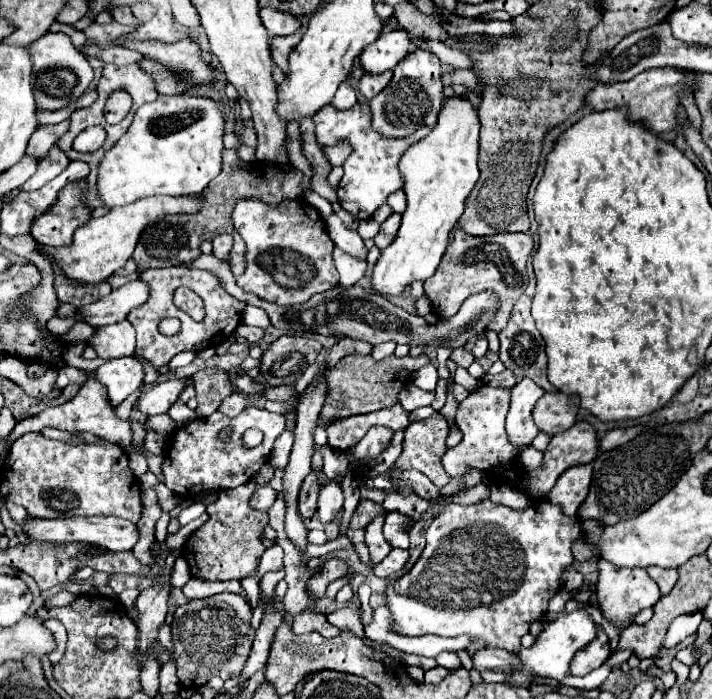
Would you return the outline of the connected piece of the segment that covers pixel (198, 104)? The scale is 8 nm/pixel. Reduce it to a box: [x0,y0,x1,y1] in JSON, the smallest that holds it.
[97,96,223,210]

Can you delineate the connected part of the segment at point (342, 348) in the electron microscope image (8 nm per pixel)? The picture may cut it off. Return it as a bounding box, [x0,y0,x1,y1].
[325,338,373,372]

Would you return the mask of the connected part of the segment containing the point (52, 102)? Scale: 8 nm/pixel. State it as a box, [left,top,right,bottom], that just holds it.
[29,32,93,110]

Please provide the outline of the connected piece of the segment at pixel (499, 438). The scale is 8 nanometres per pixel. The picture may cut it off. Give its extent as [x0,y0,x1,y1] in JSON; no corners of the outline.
[441,384,523,486]

